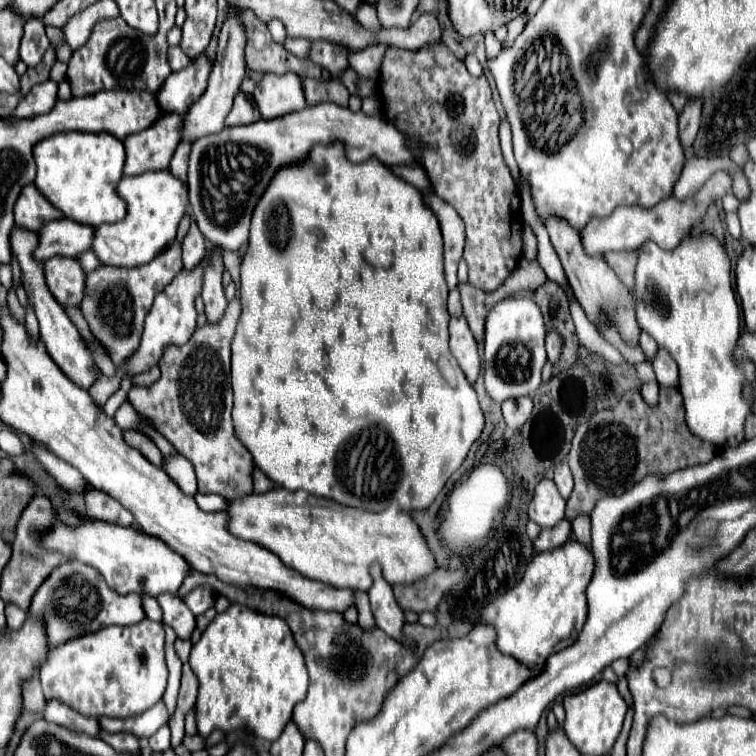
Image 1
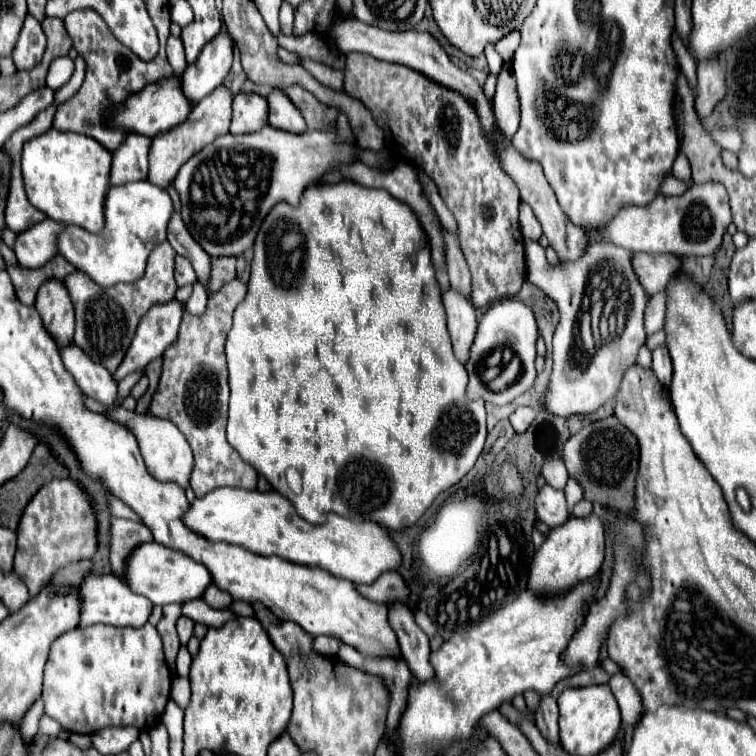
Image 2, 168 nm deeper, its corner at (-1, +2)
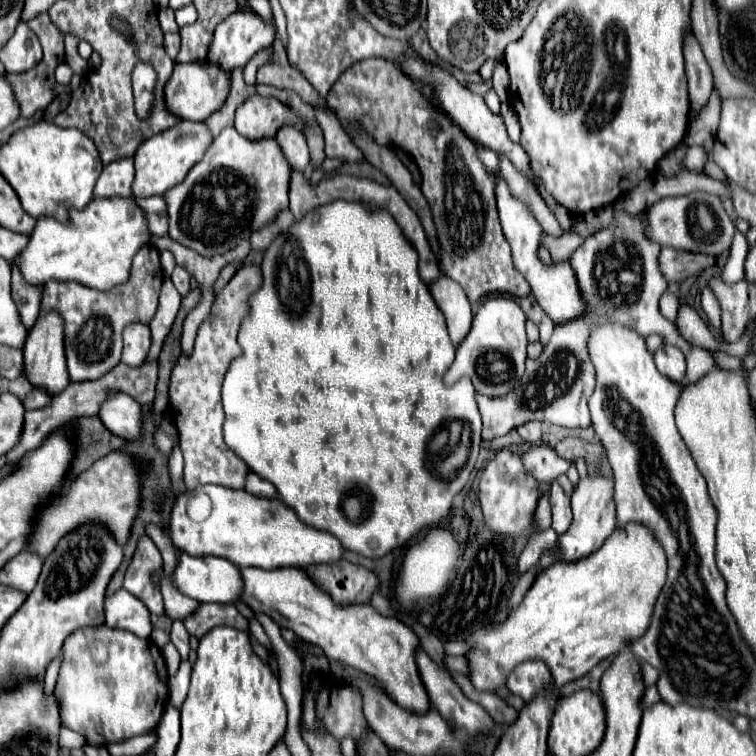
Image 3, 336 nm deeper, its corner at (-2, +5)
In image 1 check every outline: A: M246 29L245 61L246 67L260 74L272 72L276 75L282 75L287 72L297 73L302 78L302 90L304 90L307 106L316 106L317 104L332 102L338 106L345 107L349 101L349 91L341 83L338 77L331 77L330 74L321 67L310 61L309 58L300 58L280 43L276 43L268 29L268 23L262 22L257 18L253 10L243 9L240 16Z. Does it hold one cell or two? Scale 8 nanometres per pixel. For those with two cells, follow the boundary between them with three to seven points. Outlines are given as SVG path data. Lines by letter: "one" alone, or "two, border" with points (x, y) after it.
A: two, border (302, 78), (316, 78), (330, 78)

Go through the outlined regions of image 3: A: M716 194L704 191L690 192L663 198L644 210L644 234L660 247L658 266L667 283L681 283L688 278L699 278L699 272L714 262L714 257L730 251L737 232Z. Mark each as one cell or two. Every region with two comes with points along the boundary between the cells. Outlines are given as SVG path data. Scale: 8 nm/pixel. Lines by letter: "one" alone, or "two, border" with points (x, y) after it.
A: two, border (660, 247), (669, 246), (676, 249), (701, 252), (713, 257)

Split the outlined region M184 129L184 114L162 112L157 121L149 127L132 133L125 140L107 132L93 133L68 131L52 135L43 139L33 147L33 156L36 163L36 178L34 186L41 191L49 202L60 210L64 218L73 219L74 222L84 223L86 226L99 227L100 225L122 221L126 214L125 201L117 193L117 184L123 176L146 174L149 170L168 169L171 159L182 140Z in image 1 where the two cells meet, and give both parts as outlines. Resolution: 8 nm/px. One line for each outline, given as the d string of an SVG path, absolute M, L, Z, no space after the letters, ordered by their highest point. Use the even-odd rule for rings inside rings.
M162 112L152 125L126 137L123 140L126 150L123 176L168 169L182 140L183 129L184 114Z
M70 130L41 140L33 147L33 156L36 163L34 186L62 212L64 218L95 228L125 218L126 204L117 193L126 161L123 140L107 132Z

